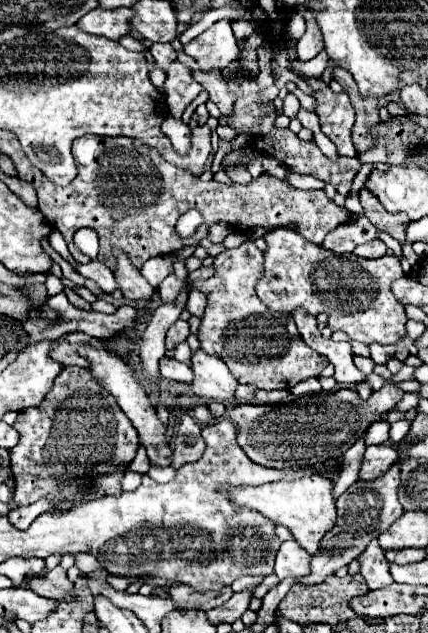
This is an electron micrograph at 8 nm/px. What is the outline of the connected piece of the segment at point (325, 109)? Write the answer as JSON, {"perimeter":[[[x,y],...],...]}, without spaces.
{"perimeter":[[[301,75],[301,79],[305,79],[311,89],[313,89],[313,97],[317,101],[317,107],[315,107],[315,113],[319,115],[319,123],[321,123],[321,131],[337,145],[337,151],[339,155],[343,157],[355,157],[355,147],[353,147],[353,141],[351,141],[351,127],[353,127],[353,121],[355,121],[355,111],[351,107],[351,101],[349,101],[349,95],[347,93],[333,93],[329,85],[325,85],[321,79],[307,79]]]}

